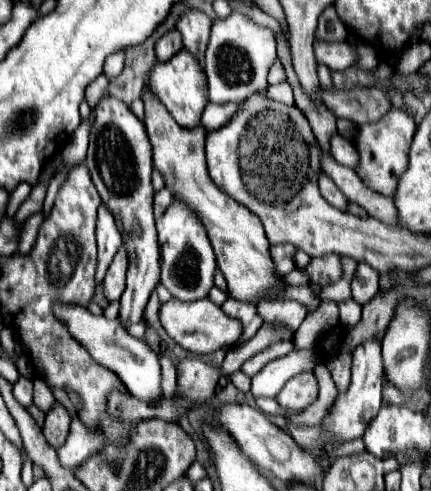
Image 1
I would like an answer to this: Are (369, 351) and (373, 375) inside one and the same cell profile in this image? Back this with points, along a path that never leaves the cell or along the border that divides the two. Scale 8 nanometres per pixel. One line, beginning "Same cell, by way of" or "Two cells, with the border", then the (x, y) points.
Same cell, by way of (372, 363)

